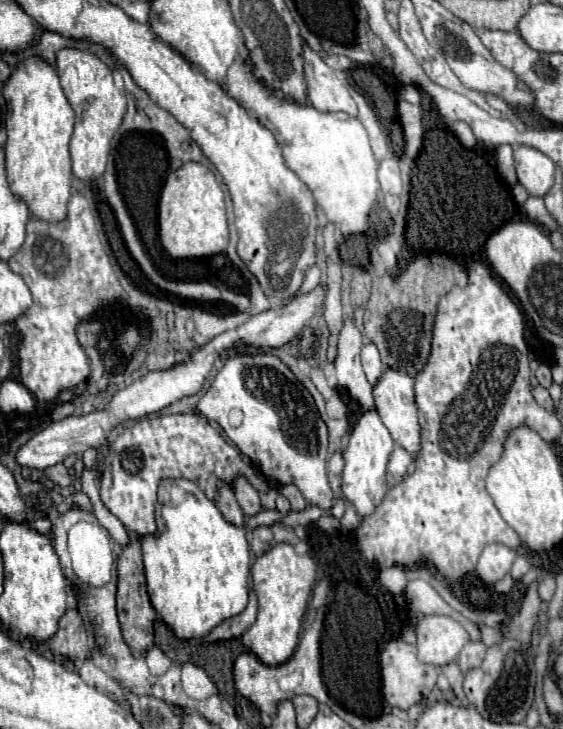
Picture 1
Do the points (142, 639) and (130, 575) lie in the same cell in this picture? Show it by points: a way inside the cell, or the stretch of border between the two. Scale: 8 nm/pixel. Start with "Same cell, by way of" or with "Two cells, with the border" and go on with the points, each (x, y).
Same cell, by way of (129, 622)

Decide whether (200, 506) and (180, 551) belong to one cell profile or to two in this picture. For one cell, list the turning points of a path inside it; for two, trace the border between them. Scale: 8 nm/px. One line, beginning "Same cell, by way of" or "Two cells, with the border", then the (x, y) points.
Same cell, by way of (182, 533), (178, 551)

